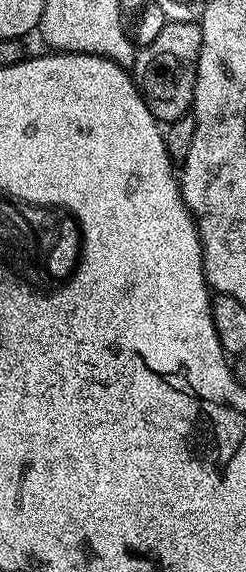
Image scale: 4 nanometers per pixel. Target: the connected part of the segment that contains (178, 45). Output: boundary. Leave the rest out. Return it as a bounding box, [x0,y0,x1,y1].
[133,21,203,124]

